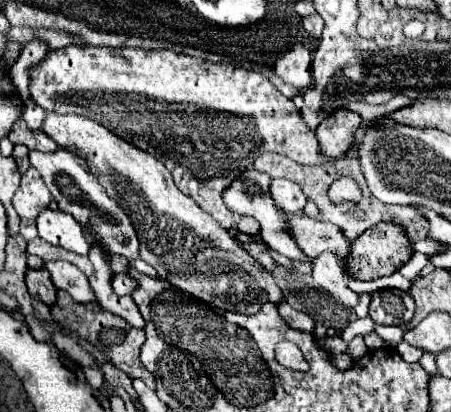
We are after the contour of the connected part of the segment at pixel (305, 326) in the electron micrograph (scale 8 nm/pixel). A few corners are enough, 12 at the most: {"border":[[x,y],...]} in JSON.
{"border":[[279,303],[279,313],[293,329],[313,333],[315,323],[309,315]]}

